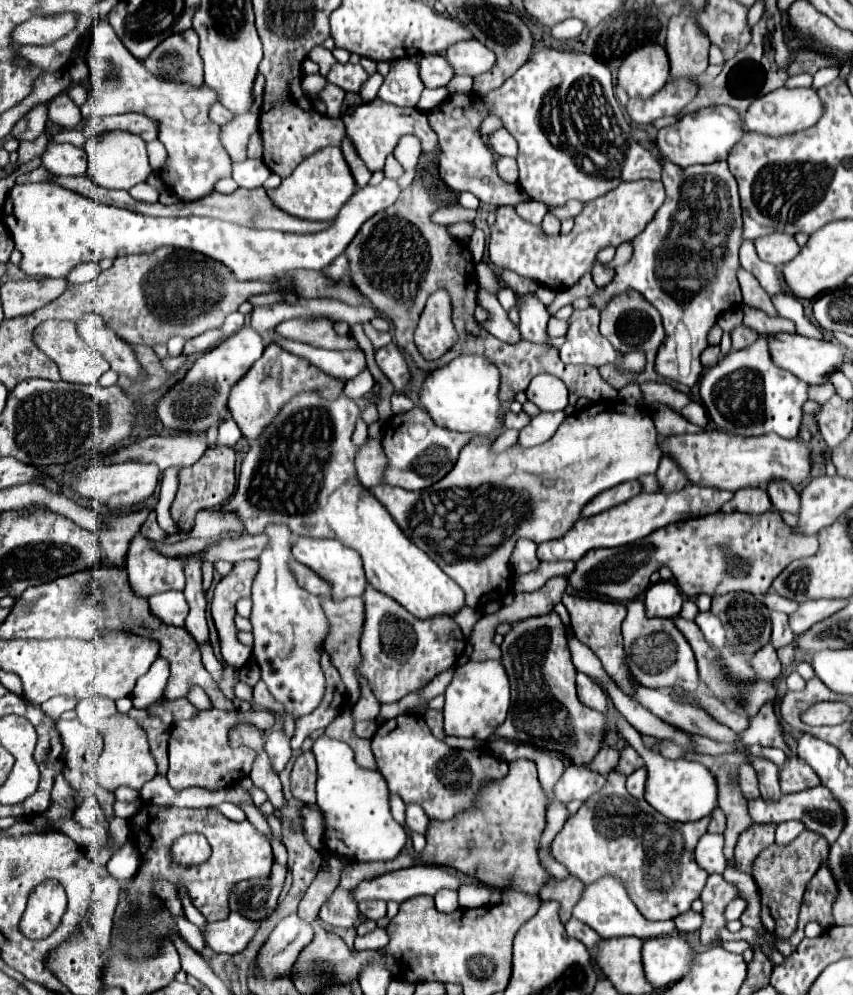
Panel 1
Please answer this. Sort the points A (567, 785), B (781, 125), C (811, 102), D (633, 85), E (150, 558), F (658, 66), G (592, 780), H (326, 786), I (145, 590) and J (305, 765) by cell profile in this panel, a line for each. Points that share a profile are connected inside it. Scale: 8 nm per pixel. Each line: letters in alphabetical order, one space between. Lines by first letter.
A G
B C
D F
E I
H
J

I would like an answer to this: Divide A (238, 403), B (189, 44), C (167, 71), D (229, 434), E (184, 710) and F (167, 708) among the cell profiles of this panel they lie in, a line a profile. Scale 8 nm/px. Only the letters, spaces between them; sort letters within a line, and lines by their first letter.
A
B C
D
E F

